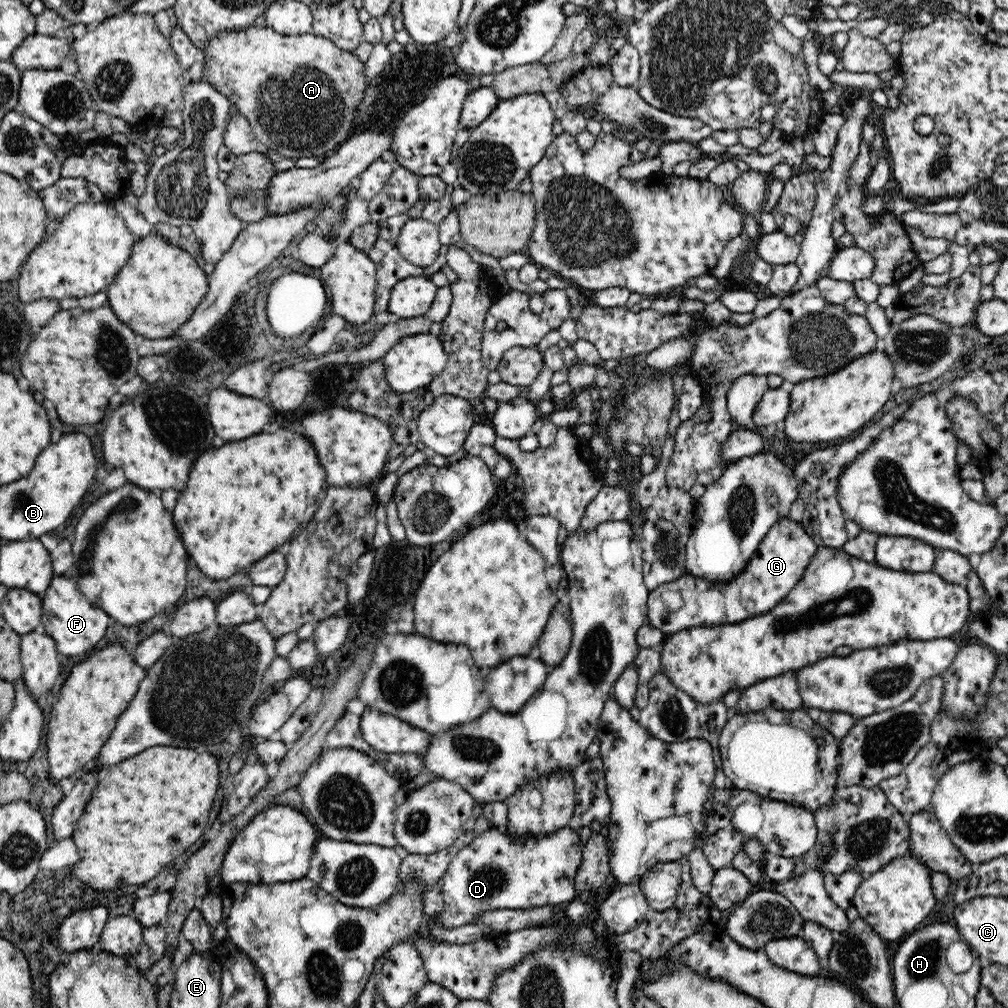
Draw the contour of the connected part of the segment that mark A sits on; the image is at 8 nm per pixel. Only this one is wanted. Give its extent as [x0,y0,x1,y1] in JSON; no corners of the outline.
[203,26,368,159]

